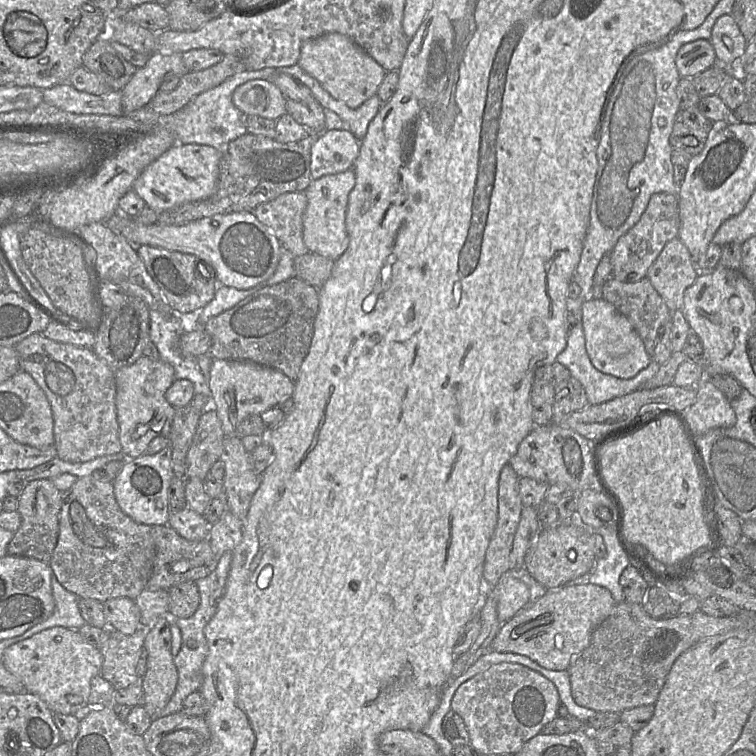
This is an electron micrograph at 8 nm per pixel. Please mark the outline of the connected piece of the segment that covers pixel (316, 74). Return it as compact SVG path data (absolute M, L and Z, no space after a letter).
M328 33L305 41L300 49L298 65L319 81L335 99L350 108L357 108L377 95L386 70L350 38L339 33Z

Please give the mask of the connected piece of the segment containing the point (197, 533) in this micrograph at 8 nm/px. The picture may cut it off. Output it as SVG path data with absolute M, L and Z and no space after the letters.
M187 505L177 512L170 513L168 526L186 540L208 540L210 525L202 515L190 509Z

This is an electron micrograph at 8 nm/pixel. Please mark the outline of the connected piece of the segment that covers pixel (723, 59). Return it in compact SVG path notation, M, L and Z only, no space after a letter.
M730 14L722 15L715 21L709 40L717 62L722 66L735 65L747 46L747 41Z

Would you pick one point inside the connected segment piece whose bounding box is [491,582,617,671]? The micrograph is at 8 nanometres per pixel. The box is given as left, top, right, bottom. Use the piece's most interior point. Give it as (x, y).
(555, 627)

